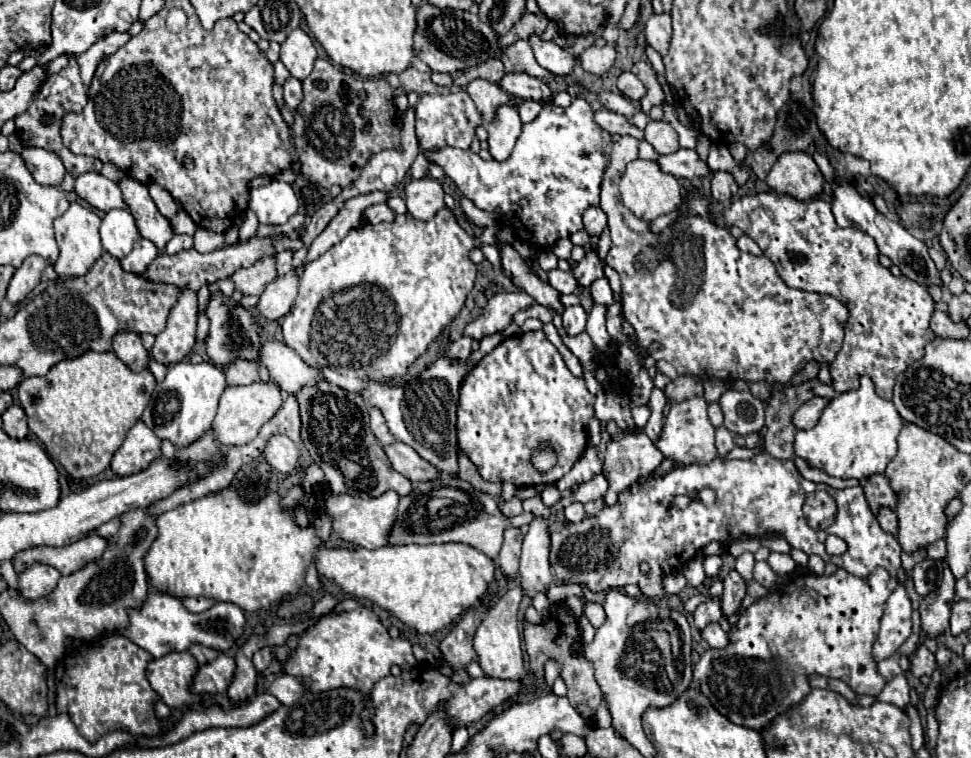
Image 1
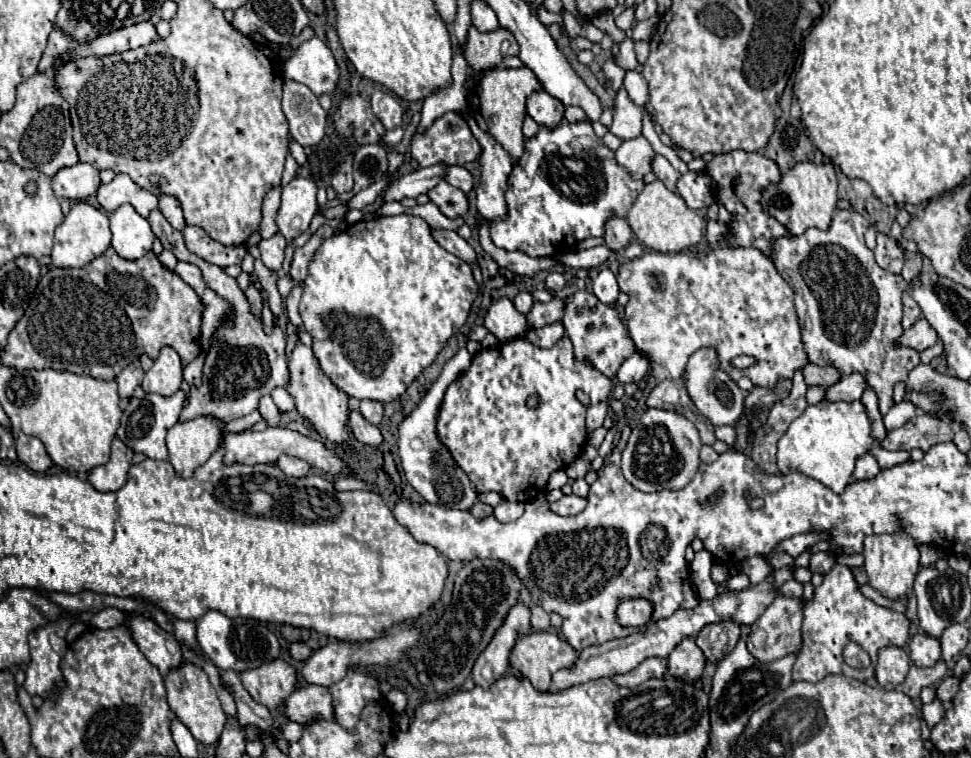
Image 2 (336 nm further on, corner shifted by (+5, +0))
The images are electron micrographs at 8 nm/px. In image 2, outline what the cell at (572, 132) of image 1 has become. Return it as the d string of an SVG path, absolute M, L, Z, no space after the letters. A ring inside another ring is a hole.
M565 118L555 126L539 126L533 138L525 140L525 152L519 158L509 176L509 188L505 192L507 216L489 222L489 234L495 246L503 250L519 250L527 256L551 256L555 252L567 252L575 240L585 240L591 236L603 236L605 220L617 216L623 218L631 208L635 194L641 192L643 180L635 180L621 164L615 160L615 152L609 150L601 138L595 136L591 122L567 122Z

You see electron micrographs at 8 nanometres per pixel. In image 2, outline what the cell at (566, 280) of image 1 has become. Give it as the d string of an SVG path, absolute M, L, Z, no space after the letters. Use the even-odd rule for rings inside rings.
M551 272L551 274L547 276L547 280L545 280L545 286L547 286L549 290L553 290L553 292L563 290L563 286L565 286L565 278L563 278L563 274L559 274L559 272Z

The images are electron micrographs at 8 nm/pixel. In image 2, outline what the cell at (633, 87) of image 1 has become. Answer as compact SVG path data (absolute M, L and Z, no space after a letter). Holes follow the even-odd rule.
M607 60L607 62L603 64L603 72L605 72L607 80L611 82L611 88L613 88L613 90L619 90L619 88L623 86L625 70L623 70L623 68L619 68L613 60Z

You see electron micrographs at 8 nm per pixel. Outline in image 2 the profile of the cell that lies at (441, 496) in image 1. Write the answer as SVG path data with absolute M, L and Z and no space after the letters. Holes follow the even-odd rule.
M571 494L571 496L563 496L561 500L549 504L549 510L559 514L559 516L575 516L585 508L585 504L587 504L585 498L579 498L579 496Z

